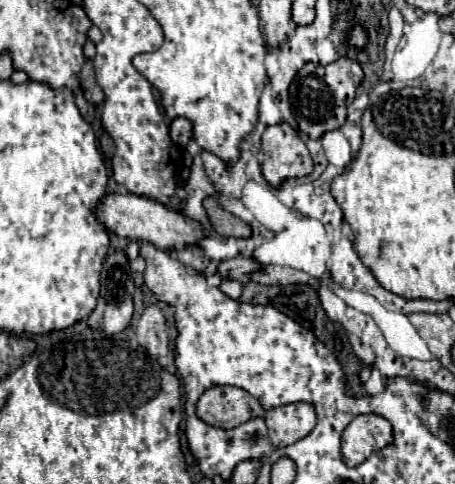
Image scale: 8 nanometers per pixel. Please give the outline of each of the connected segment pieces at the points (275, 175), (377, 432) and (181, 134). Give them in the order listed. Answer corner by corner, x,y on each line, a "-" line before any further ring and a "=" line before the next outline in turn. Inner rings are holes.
288,123
266,127
262,135
262,151
266,155
262,177
272,187
280,187
288,177
304,177
312,173
312,157
306,143
=
358,415
342,433
342,453
344,445
388,445
392,443
392,427
390,421
380,415
=
178,117
170,123
170,139
180,145
186,147
186,143
192,139
192,123
184,117

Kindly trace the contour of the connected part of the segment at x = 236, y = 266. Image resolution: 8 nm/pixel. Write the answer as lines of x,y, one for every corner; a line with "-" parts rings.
238,255
238,257
232,257
228,261
222,261
218,265
218,275
222,279
240,279
240,275
250,275
256,269
260,269
260,265
254,259

